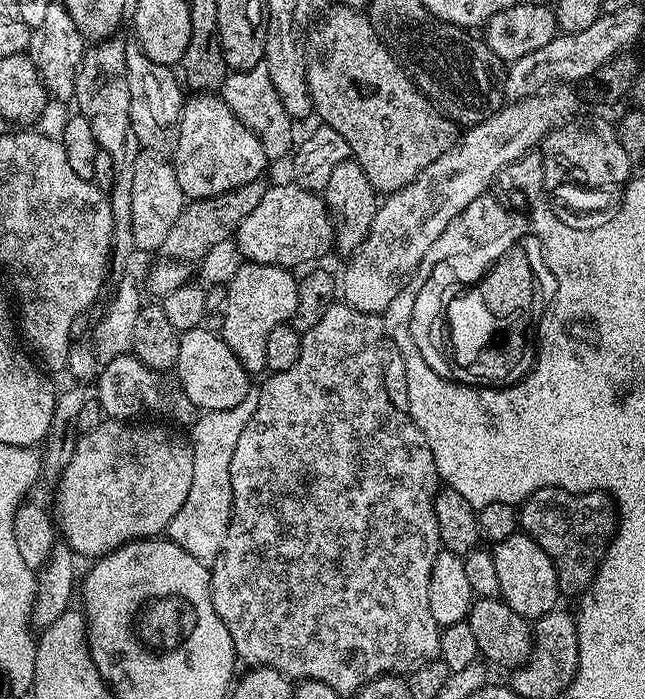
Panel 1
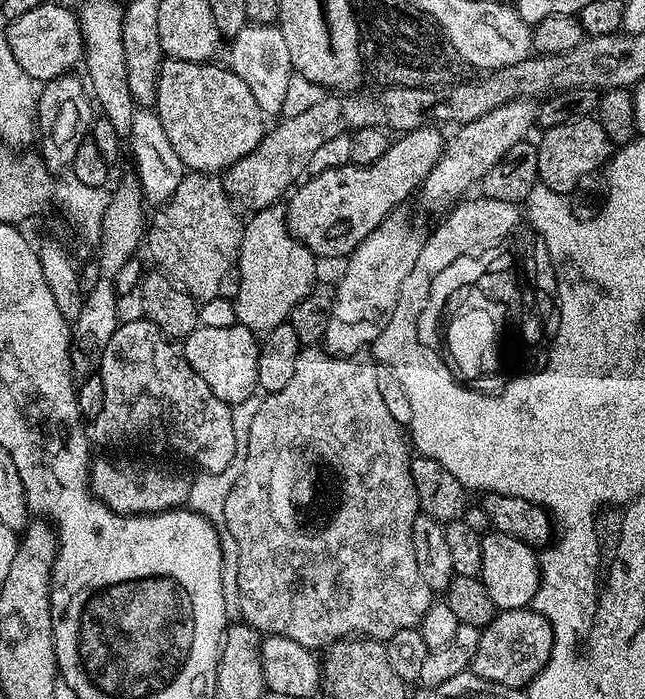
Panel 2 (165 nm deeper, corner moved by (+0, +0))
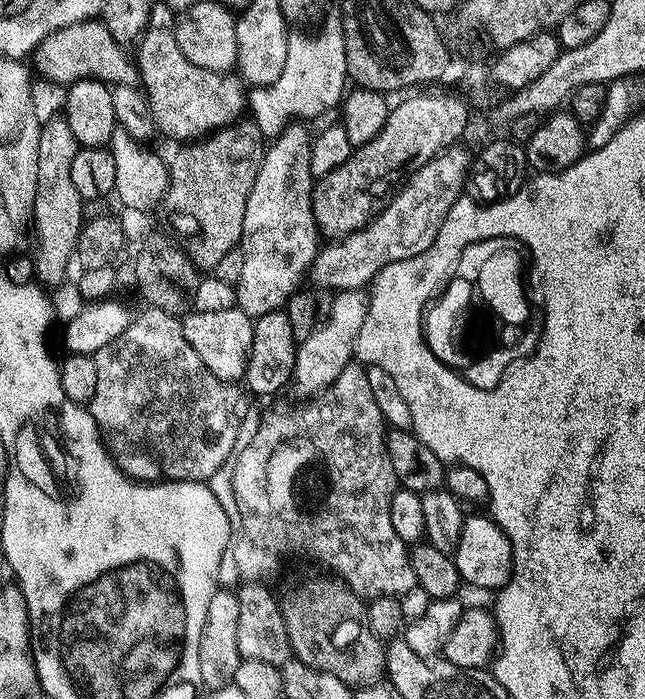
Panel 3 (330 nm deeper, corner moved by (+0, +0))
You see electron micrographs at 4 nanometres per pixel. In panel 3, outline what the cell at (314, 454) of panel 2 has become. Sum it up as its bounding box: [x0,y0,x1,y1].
[232,364,417,598]

